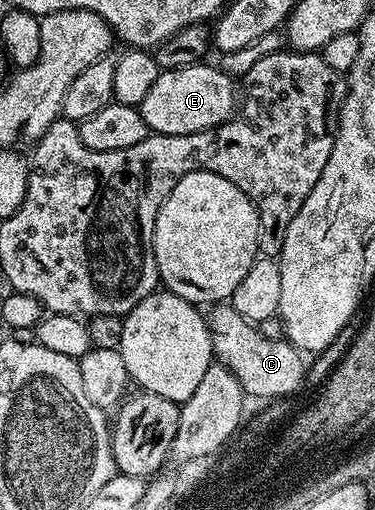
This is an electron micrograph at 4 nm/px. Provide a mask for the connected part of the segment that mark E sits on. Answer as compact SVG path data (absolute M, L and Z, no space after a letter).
M209 62L189 64L186 68L166 68L161 71L159 78L155 78L151 90L147 90L147 98L143 98L139 106L141 117L143 122L147 122L150 133L158 136L195 134L199 130L214 128L229 119L239 107L239 88L233 84L236 84L234 77L220 66L212 68Z

